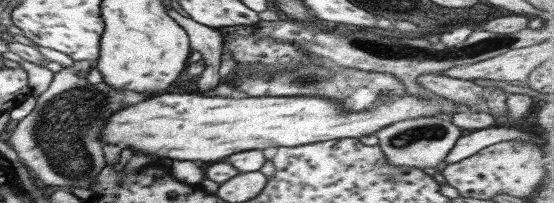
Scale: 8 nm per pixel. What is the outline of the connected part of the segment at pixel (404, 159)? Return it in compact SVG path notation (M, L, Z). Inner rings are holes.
M431 116L404 119L392 123L380 129L379 132L375 133L375 136L379 140L378 146L388 165L422 170L425 167L440 168L447 152L451 151L457 139L461 136L461 131L449 119L444 120L437 116Z

